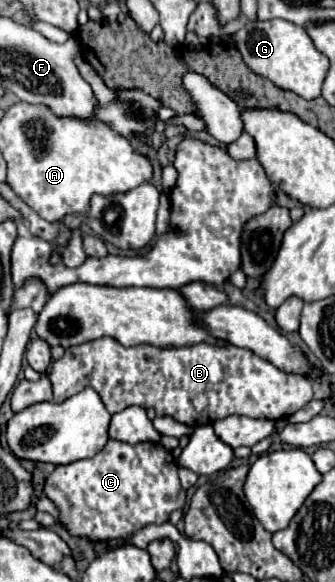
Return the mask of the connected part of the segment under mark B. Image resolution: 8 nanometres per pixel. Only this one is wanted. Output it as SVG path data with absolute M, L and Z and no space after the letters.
M98 338L92 342L84 342L80 346L68 348L66 354L52 364L52 372L48 374L48 378L52 382L54 402L64 402L66 398L74 396L82 388L92 386L100 394L110 414L116 414L136 404L144 408L154 408L158 416L172 416L174 420L192 428L202 424L212 424L214 420L226 418L230 414L242 414L248 418L282 420L312 400L312 382L306 376L284 372L250 350L236 348L236 346L216 346L208 342L182 346L182 348L158 348L152 344L138 344L138 346L126 348L114 338Z

